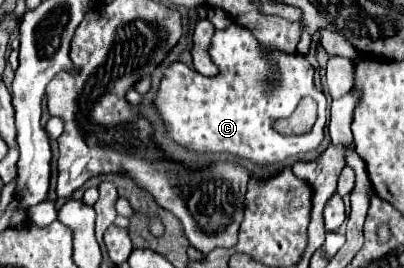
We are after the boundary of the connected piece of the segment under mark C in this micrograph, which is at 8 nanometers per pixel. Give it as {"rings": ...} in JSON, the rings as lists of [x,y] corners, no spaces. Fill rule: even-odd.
{"rings":[[[233,23],[225,31],[215,31],[211,41],[211,59],[221,69],[217,77],[205,77],[183,63],[173,63],[165,71],[157,95],[157,109],[167,123],[170,138],[195,151],[223,151],[257,163],[277,163],[295,157],[297,153],[311,151],[321,143],[325,95],[315,89],[315,71],[303,55],[287,55],[263,47],[247,27]],[[265,77],[279,77],[277,87],[265,91]],[[305,95],[319,103],[319,119],[311,127],[311,133],[289,137],[273,131],[271,123],[289,117]]]}

